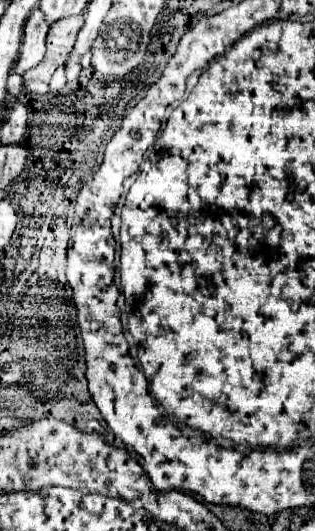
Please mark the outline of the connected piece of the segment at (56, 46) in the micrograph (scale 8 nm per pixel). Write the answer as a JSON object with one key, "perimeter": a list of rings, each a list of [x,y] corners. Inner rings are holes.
{"perimeter":[[[69,16],[51,24],[47,34],[47,54],[41,60],[41,64],[31,68],[31,72],[23,74],[23,84],[29,80],[49,82],[53,72],[65,64],[65,58],[69,56],[81,26],[83,26],[83,16]]]}

